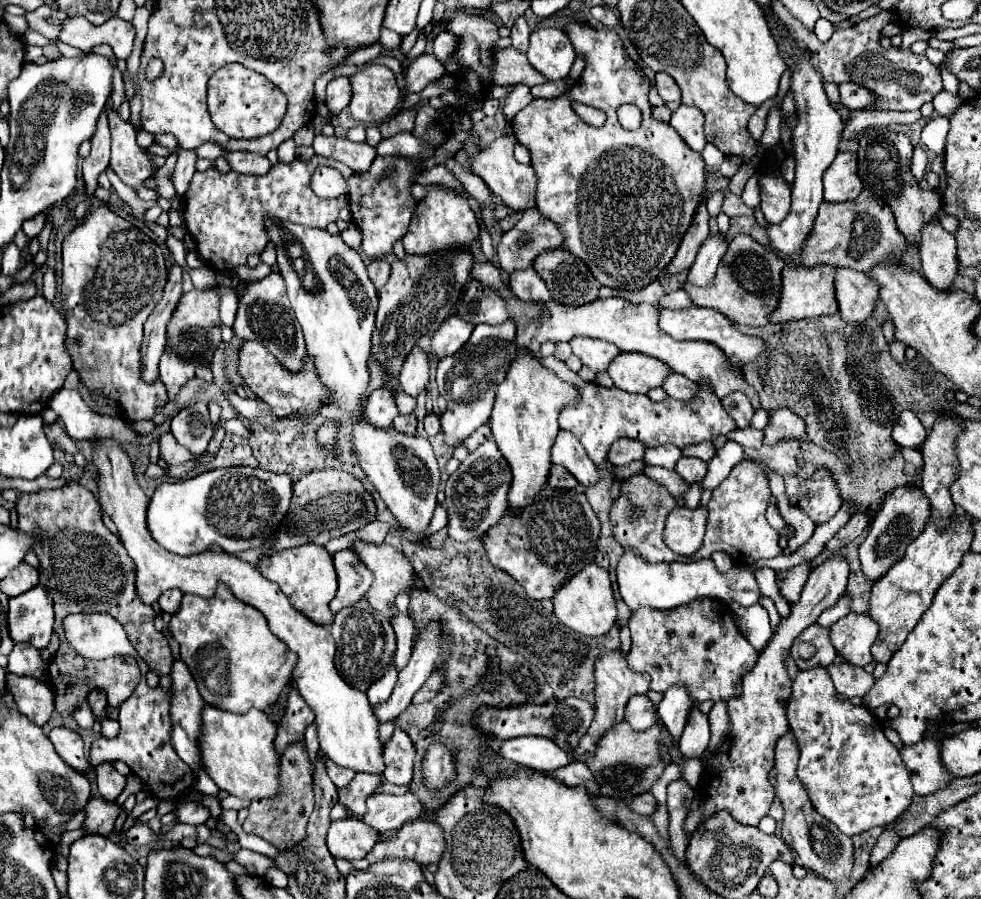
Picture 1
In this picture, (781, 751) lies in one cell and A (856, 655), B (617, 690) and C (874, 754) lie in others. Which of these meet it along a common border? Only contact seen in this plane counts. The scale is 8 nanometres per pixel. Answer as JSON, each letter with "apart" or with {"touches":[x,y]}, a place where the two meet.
{"A":"apart","B":"apart","C":{"touches":[806,790]}}

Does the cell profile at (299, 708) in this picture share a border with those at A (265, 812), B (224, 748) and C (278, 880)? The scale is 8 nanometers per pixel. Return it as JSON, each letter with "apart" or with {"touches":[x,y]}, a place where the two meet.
{"A":{"touches":[291,745]},"B":{"touches":[273,741]},"C":"apart"}

